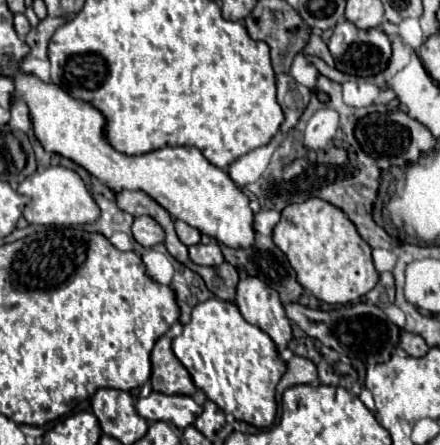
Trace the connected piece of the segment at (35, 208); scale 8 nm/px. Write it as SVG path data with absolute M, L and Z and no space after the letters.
M47 167L27 177L19 189L21 195L31 195L31 205L25 207L23 215L31 225L85 225L95 223L99 217L99 207L95 205L91 193L75 171L65 167Z

